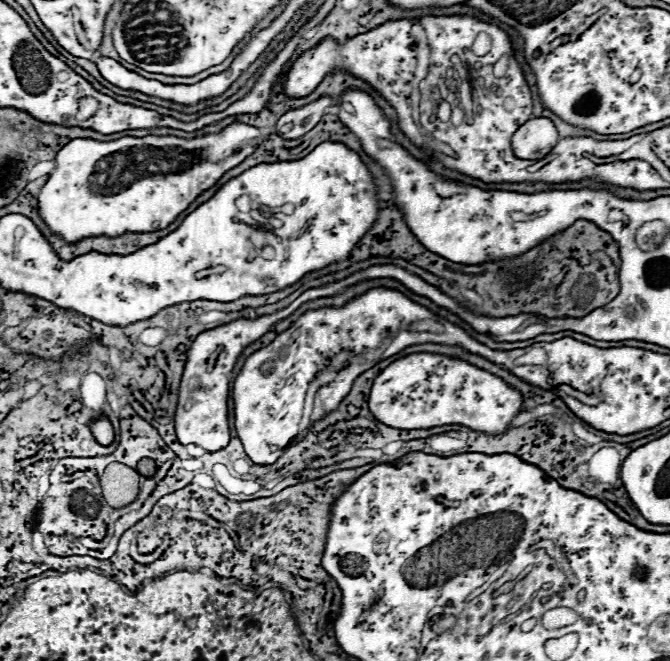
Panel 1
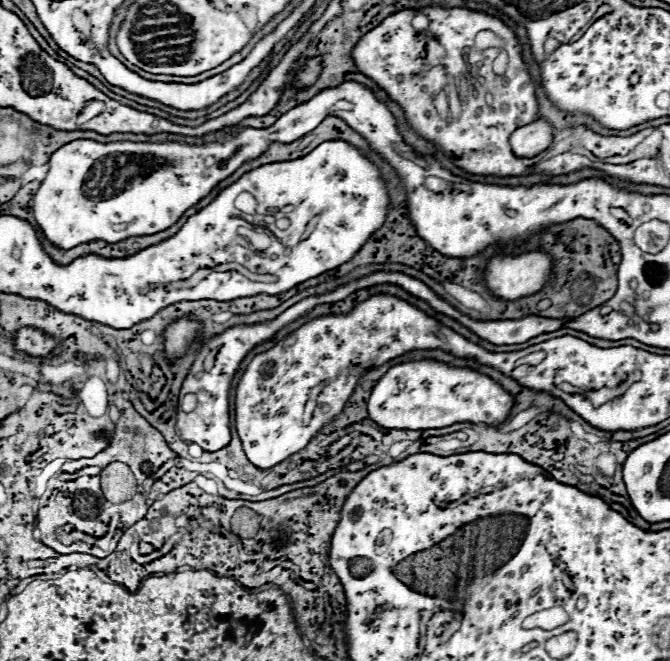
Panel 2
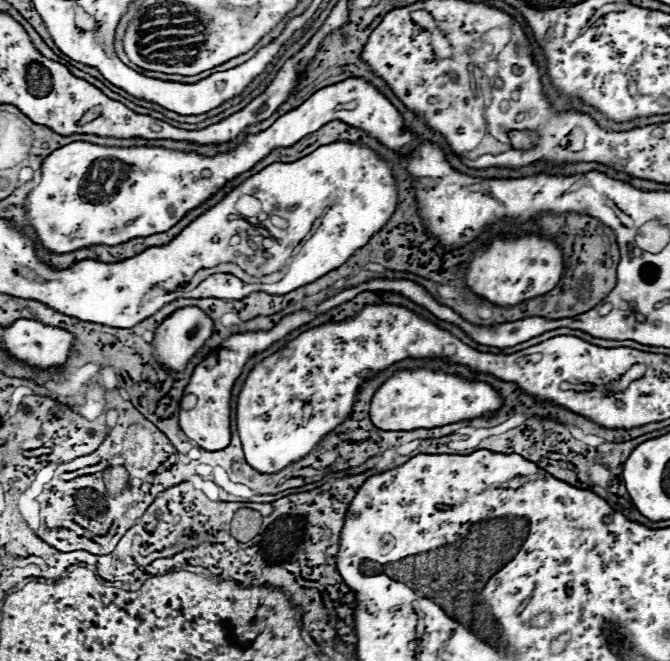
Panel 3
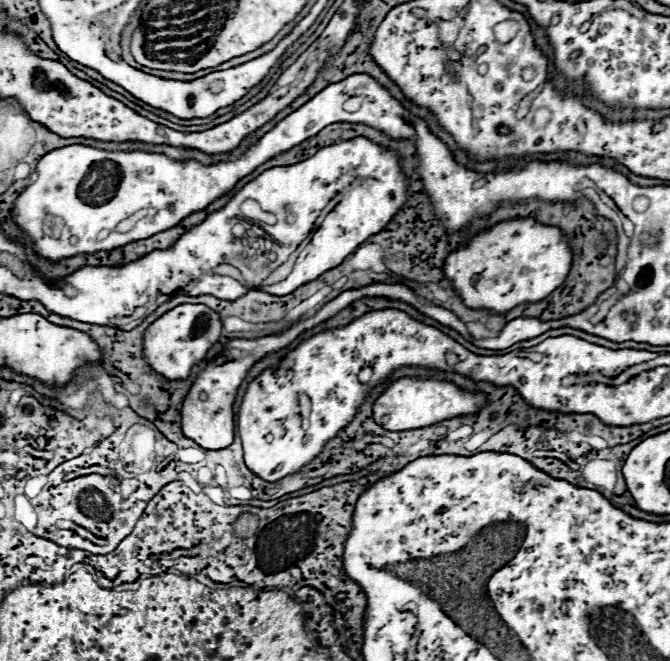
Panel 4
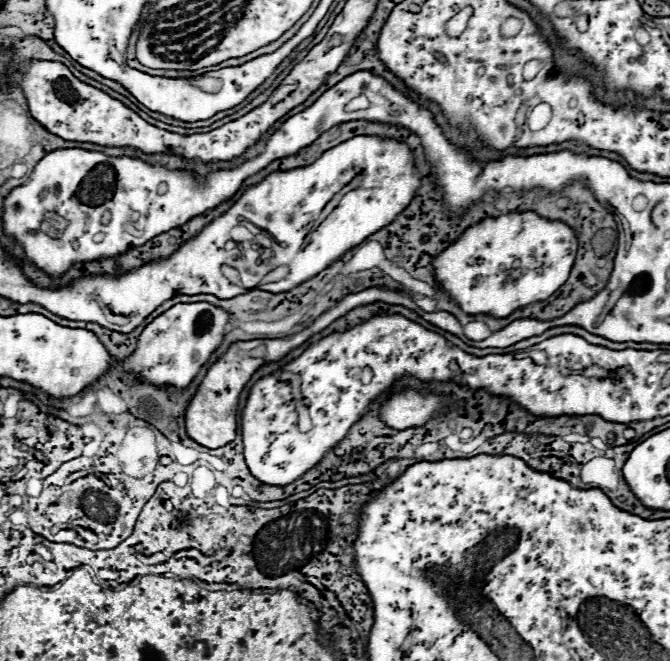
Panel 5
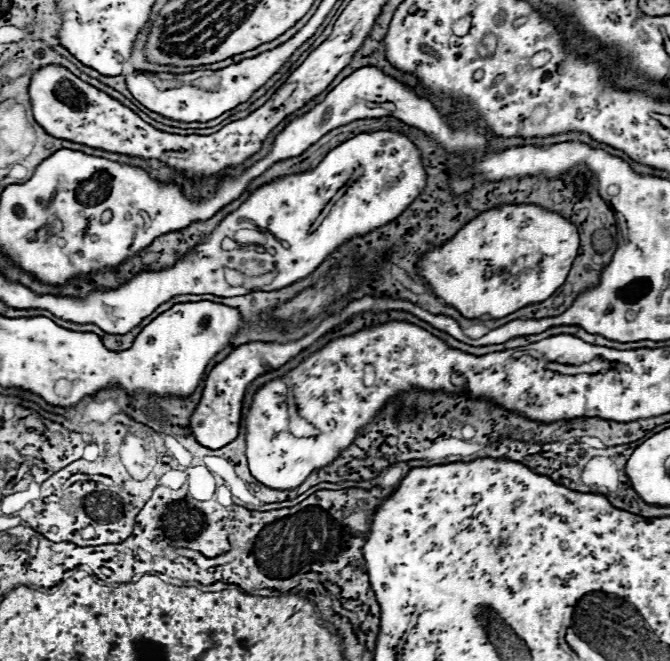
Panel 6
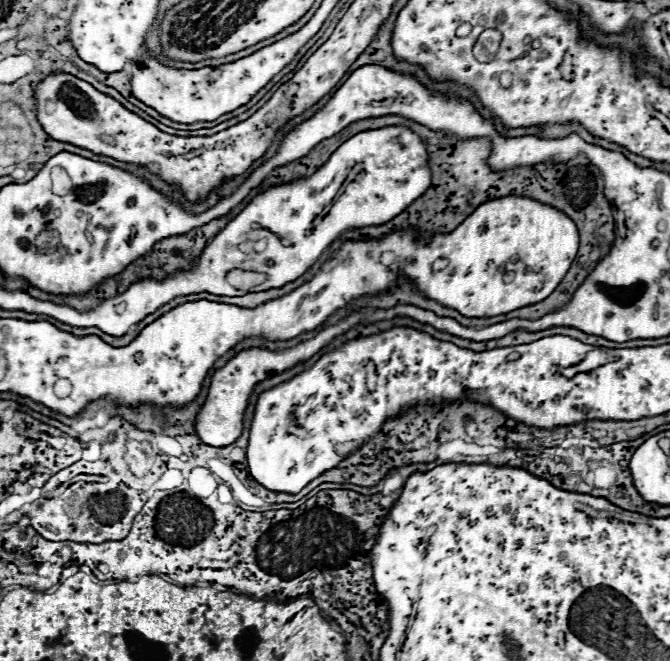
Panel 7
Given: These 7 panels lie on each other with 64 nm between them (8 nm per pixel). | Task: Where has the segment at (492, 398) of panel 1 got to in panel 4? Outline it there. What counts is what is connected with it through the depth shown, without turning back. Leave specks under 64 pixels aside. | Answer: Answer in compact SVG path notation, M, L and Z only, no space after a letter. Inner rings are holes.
M400 378L392 382L376 400L374 404L374 420L392 432L400 430L416 430L430 426L434 422L442 422L456 416L466 416L478 412L486 402L486 396L480 392L462 392L458 386L444 382L444 380L414 380L414 378Z

